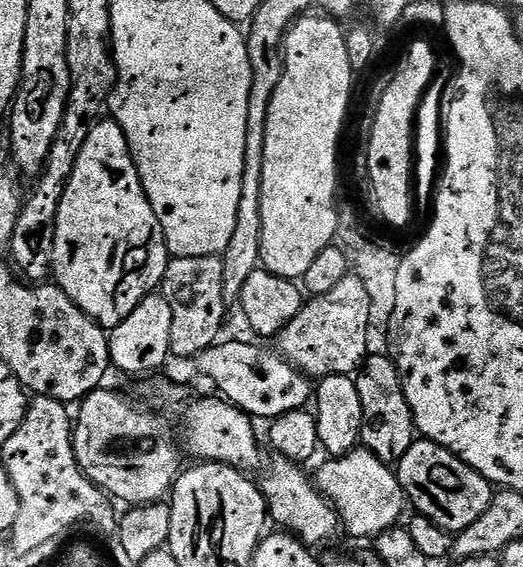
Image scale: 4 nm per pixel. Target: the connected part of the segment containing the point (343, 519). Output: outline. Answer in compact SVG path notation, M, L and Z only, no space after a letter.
M362 448L326 460L328 462L319 471L314 471L313 481L315 487L335 507L344 531L348 530L355 538L371 540L376 534L390 530L400 521L399 517L405 507L405 495L398 473L388 463Z

